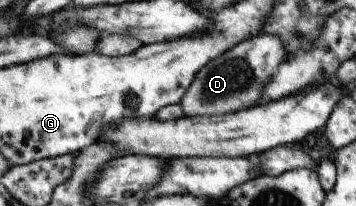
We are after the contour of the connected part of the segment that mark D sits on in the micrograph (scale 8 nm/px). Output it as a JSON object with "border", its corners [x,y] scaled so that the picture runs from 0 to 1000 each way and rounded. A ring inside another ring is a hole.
{"border":[[[728,160],[688,204],[663,214],[646,248],[587,296],[553,350],[517,466],[506,476],[511,563],[537,573],[618,558],[711,515],[728,476],[722,456],[742,398],[778,340],[781,311],[801,272],[801,228],[772,160]]]}

